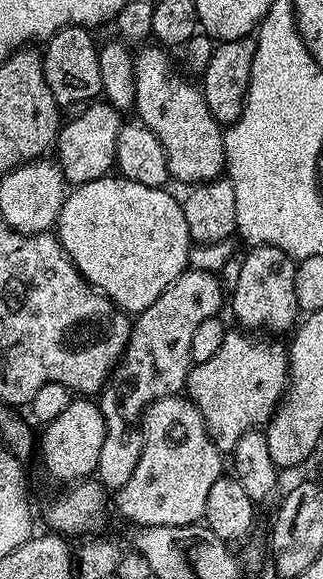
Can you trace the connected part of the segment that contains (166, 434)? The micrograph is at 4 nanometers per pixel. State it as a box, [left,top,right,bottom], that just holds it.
[116,395,224,527]

